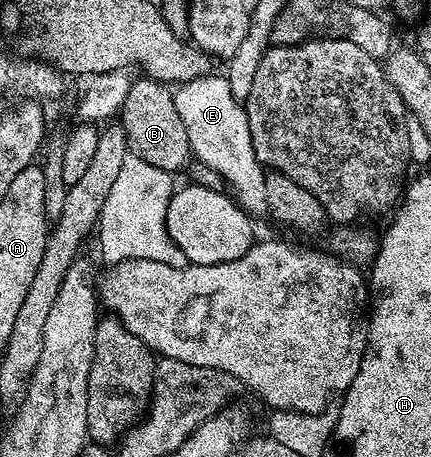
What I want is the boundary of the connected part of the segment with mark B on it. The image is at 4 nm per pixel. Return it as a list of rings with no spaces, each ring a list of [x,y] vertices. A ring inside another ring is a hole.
[[[148,77],[134,78],[121,106],[119,122],[126,131],[129,151],[143,157],[143,161],[151,161],[151,165],[159,165],[159,169],[170,173],[180,172],[189,163],[191,152],[187,129],[183,117],[179,117],[179,109],[175,109],[173,91],[166,84]]]

